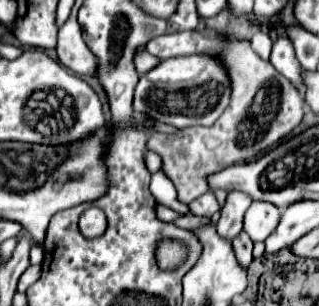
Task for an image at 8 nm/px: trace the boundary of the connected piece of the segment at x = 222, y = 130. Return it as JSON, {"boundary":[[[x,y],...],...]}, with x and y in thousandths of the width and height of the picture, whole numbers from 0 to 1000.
{"boundary":[[[661,95],[636,101],[561,101],[530,114],[498,114],[467,134],[467,173],[498,193],[611,180],[611,173],[680,173],[705,186],[718,212],[718,252],[730,265],[730,317],[718,356],[680,389],[668,415],[580,415],[555,435],[467,435],[467,487],[511,513],[511,559],[549,598],[561,657],[592,670],[630,637],[630,585],[655,565],[680,565],[718,539],[787,526],[818,513],[824,487],[868,480],[900,454],[950,389],[950,317],[944,304],[881,252],[850,206],[818,199],[793,173],[774,134],[693,141],[680,108]]]}

